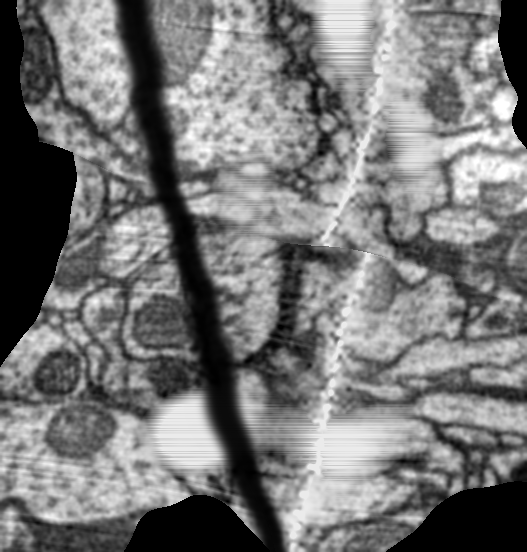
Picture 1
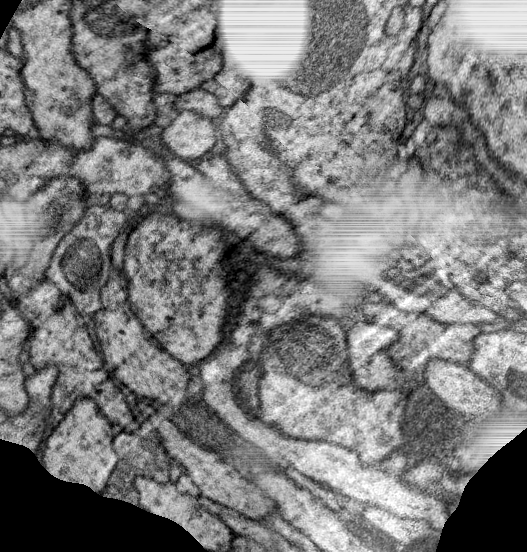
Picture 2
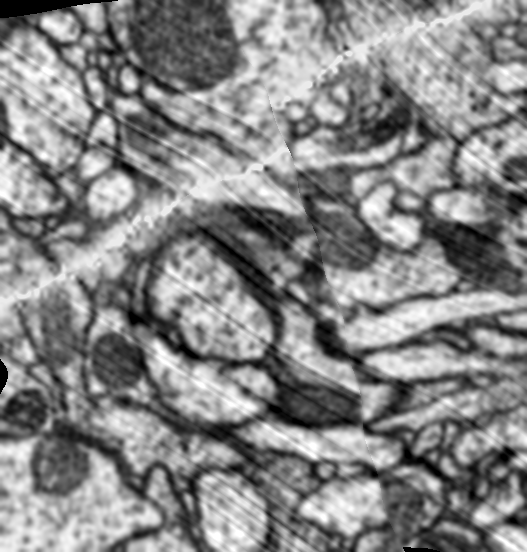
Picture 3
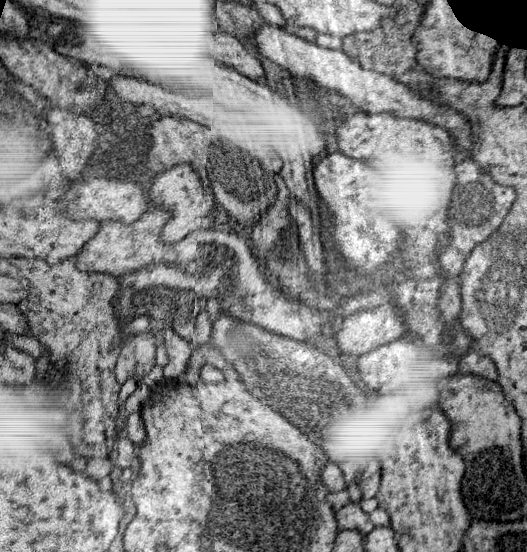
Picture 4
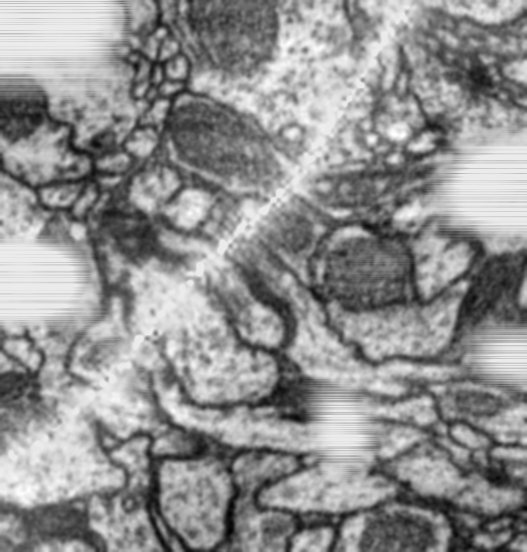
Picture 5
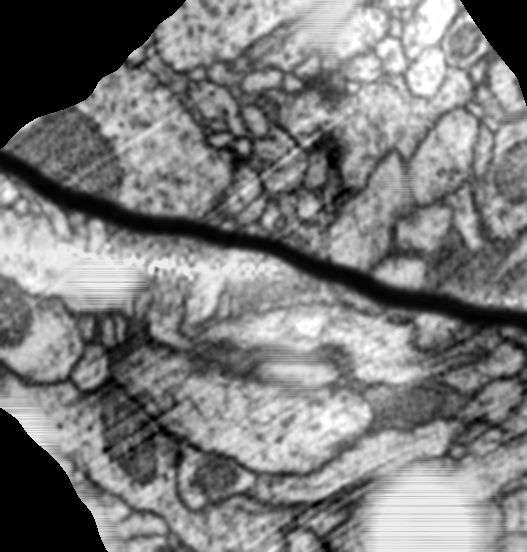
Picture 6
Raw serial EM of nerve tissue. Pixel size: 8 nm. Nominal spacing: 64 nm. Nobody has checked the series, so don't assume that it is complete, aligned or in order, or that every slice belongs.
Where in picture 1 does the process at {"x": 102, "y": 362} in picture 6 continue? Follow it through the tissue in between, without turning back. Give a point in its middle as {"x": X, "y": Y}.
{"x": 117, "y": 192}

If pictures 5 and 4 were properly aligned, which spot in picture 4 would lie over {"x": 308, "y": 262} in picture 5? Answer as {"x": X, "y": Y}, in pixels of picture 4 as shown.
{"x": 280, "y": 213}

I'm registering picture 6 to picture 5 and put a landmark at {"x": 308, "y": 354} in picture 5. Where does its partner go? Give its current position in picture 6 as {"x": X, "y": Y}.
{"x": 387, "y": 363}

